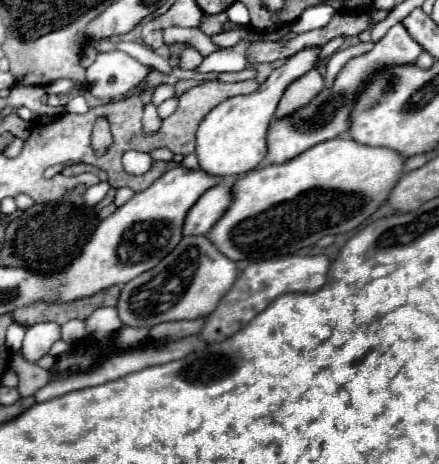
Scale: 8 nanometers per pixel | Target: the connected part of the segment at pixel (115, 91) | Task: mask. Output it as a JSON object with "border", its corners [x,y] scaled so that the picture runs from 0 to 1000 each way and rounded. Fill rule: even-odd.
{"border":[[[241,110],[228,114],[196,149],[200,196],[232,218],[278,213],[292,196],[314,188],[342,153],[342,144],[323,140],[282,110]]]}

